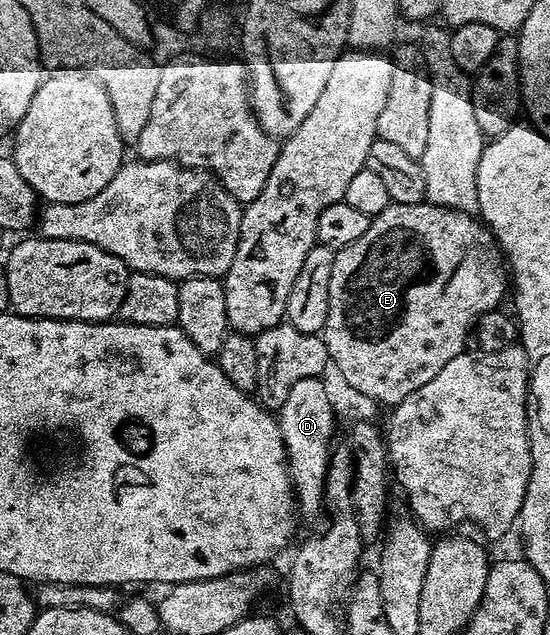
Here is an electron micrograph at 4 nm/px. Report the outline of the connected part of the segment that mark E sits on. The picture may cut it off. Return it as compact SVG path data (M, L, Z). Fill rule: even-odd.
M421 203L419 205L391 204L377 217L372 218L370 227L366 227L366 235L344 249L339 250L334 259L334 271L330 271L330 303L324 324L323 339L328 348L329 358L334 362L334 369L340 372L340 377L356 393L369 397L372 401L381 401L387 407L394 407L406 399L406 395L414 395L418 387L426 387L450 359L465 352L468 343L468 333L474 322L486 311L497 308L504 297L504 288L510 285L510 277L506 272L504 254L496 243L496 238L484 224L483 220L466 214L462 210L448 209L444 205Z

